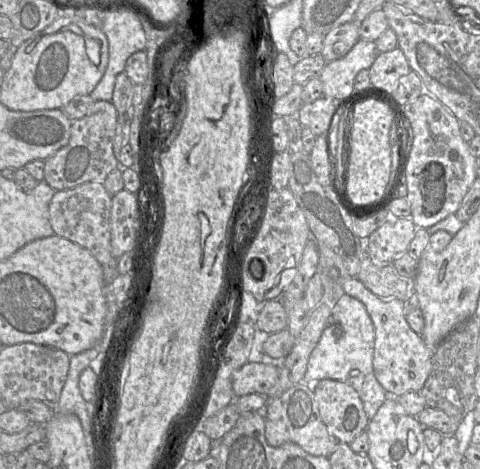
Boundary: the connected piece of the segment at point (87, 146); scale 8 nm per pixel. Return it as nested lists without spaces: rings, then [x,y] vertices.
[[[95,101],[86,115],[73,120],[68,144],[45,160],[44,181],[56,191],[74,188],[86,182],[103,183],[110,172],[119,167],[113,152],[113,141],[117,133],[118,112],[112,101]]]

